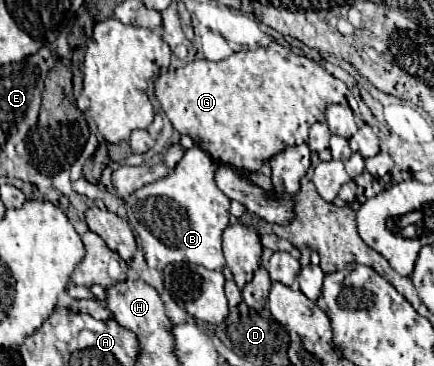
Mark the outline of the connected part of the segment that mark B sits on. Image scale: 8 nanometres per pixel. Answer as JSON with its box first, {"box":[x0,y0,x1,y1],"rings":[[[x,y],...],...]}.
{"box":[125,147,229,271],"rings":[[[193,147],[177,163],[171,175],[157,179],[125,199],[129,223],[143,243],[145,259],[151,269],[163,269],[169,263],[197,263],[221,271],[225,257],[221,233],[229,225],[229,199],[215,185],[217,163],[199,147]]]}

